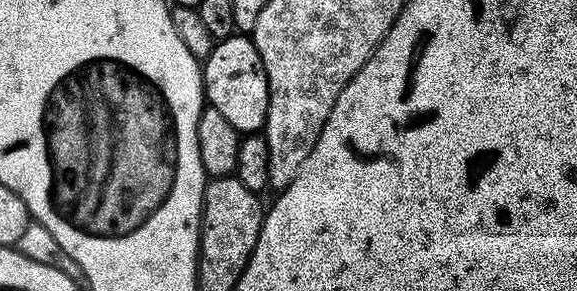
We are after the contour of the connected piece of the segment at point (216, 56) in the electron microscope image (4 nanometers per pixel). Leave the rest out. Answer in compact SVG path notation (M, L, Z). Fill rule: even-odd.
M237 34L213 43L212 53L202 64L204 94L207 103L219 110L240 133L260 132L268 113L268 79L262 58L254 42L244 34Z

